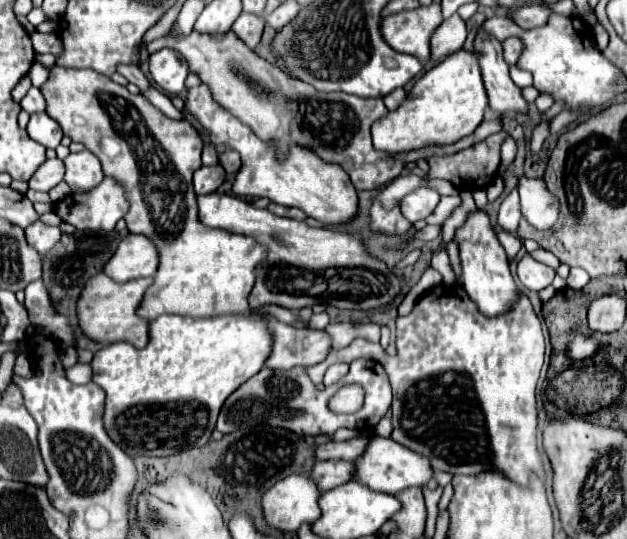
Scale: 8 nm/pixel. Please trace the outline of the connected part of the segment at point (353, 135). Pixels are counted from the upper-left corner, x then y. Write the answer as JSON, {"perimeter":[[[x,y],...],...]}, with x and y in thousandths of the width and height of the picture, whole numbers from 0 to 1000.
{"perimeter":[[[308,58],[289,72],[257,69],[234,83],[234,98],[247,98],[250,83],[285,95],[298,109],[301,132],[317,135],[321,150],[333,158],[343,187],[397,232],[419,262],[442,262],[445,288],[448,265],[483,265],[512,295],[550,310],[569,354],[601,351],[640,325],[649,284],[624,288],[598,280],[592,265],[592,228],[620,210],[611,184],[502,169],[502,161],[464,147],[445,124],[407,102],[381,69],[375,69],[375,61],[314,65]]]}

